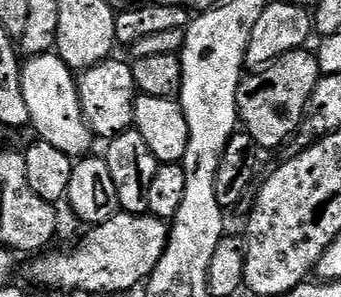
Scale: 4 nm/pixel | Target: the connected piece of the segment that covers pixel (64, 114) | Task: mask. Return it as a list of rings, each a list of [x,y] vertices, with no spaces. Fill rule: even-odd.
[[[55,51],[27,58],[23,66],[22,93],[26,98],[26,108],[30,111],[31,128],[36,129],[35,136],[58,147],[58,151],[66,151],[70,158],[89,156],[93,152],[94,134],[82,111],[73,70],[68,68]]]

